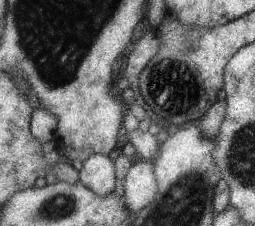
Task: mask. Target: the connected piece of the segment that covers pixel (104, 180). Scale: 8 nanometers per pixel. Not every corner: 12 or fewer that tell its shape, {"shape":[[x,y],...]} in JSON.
{"shape":[[92,155],[83,162],[79,182],[100,196],[116,186],[114,161]]}

